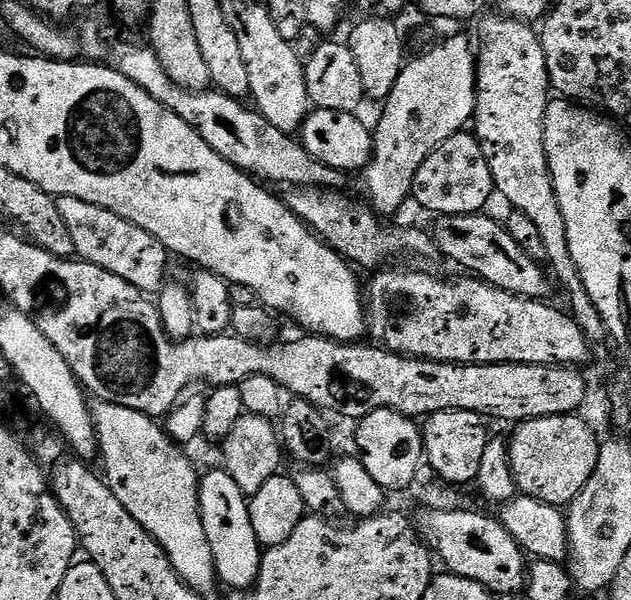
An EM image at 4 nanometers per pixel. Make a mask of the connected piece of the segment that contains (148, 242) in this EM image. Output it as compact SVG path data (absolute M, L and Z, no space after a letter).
M58 197L56 202L59 215L63 215L63 223L67 223L73 252L80 260L103 267L103 271L111 271L111 275L119 275L119 279L131 283L131 287L146 295L161 292L167 283L168 277L165 276L169 273L171 254L159 239L155 239L155 235L151 235L151 231L135 227L135 223L115 215L115 211L95 207L95 203L83 203L83 199Z

